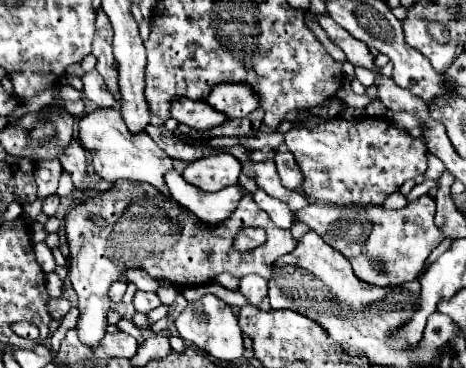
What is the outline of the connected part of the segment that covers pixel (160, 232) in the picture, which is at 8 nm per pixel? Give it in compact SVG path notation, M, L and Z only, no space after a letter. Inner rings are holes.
M116 181L114 187L106 193L100 193L66 213L66 239L70 243L72 261L70 261L70 283L78 295L78 337L80 341L96 349L106 335L107 314L111 300L108 292L110 285L118 281L118 275L124 269L140 267L152 279L170 281L176 287L194 287L210 283L218 273L232 273L236 277L244 277L248 273L258 273L264 279L270 279L272 263L290 253L294 249L294 237L288 229L276 227L270 217L246 197L240 201L236 211L222 223L220 227L202 229L194 223L194 219L178 205L164 201L160 205L158 198L164 199L159 191L148 183L130 183L130 181ZM100 215L108 221L106 229L96 227L90 217ZM242 225L250 227L266 227L268 241L266 245L252 249L248 253L240 253L232 249L232 239L240 231Z

